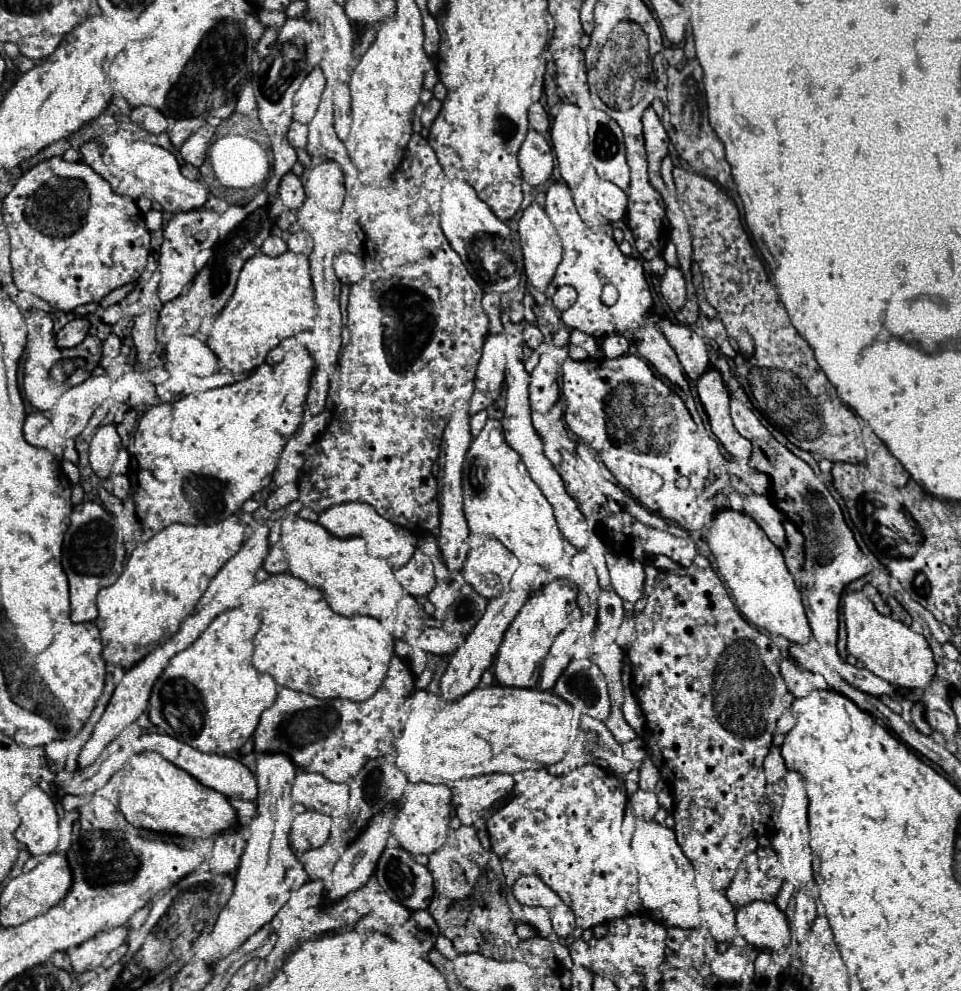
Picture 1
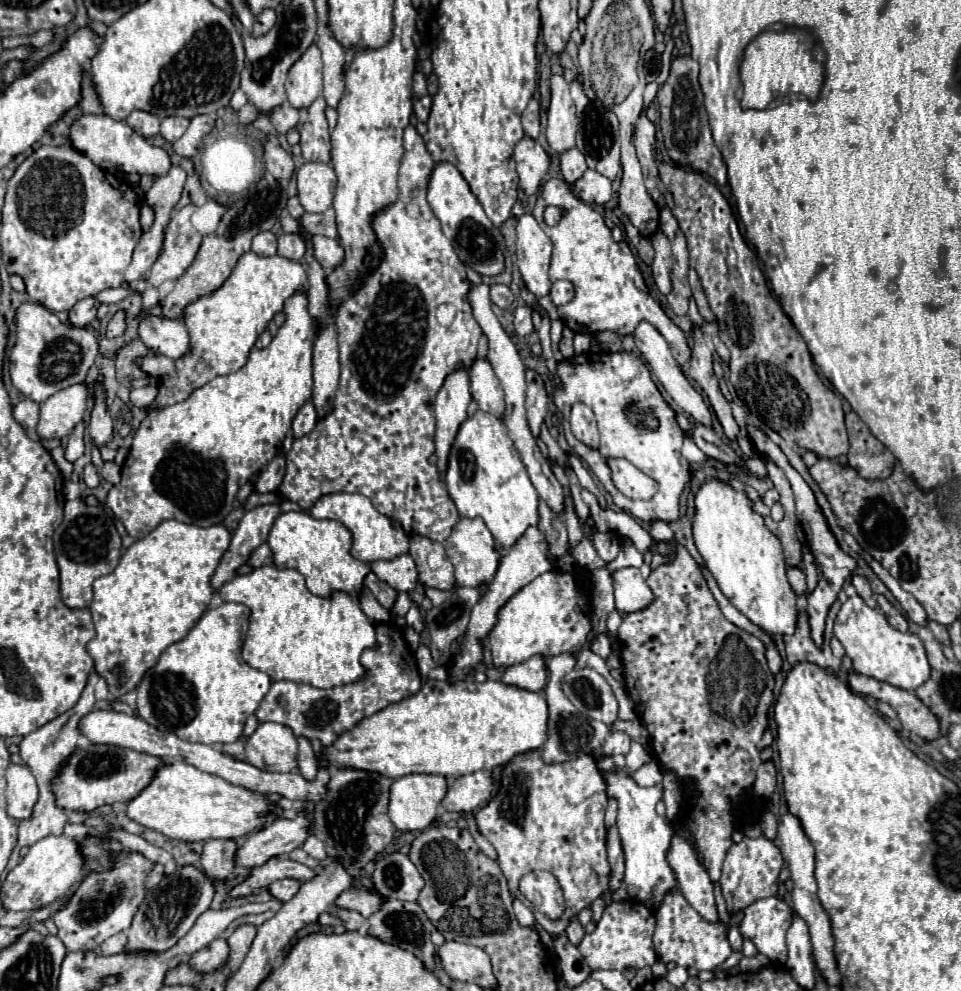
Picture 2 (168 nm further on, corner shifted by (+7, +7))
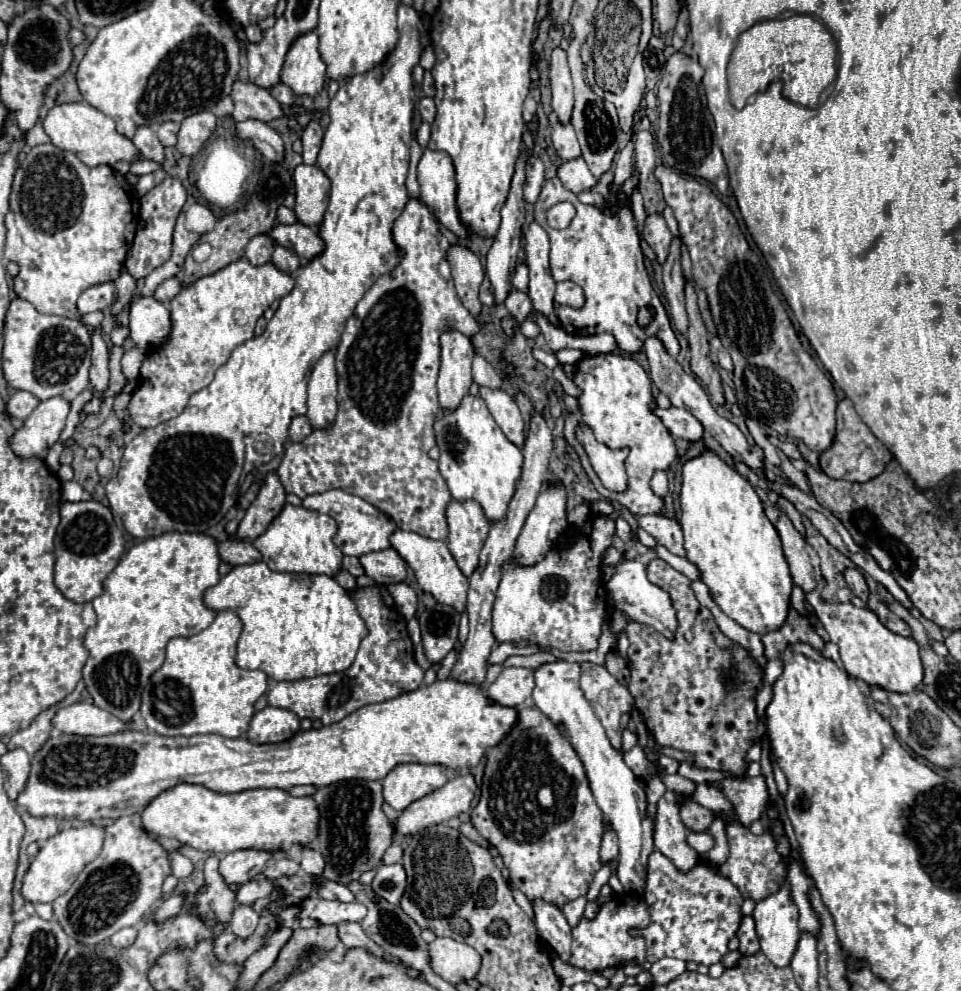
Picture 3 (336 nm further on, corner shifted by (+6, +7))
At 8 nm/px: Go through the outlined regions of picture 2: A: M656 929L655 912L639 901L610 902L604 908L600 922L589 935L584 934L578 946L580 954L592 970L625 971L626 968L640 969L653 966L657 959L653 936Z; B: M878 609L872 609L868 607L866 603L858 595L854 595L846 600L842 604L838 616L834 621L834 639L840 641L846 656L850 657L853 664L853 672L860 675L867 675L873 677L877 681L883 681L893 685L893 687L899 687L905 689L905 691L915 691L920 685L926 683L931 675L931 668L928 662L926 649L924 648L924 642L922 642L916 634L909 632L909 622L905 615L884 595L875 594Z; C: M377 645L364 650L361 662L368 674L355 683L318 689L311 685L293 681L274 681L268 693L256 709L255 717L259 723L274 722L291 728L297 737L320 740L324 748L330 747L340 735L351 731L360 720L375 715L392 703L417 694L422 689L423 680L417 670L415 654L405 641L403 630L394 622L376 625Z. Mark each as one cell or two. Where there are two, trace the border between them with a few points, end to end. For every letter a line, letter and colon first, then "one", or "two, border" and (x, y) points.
A: one
B: two, border (878, 608), (889, 624), (897, 630), (908, 632)
C: one

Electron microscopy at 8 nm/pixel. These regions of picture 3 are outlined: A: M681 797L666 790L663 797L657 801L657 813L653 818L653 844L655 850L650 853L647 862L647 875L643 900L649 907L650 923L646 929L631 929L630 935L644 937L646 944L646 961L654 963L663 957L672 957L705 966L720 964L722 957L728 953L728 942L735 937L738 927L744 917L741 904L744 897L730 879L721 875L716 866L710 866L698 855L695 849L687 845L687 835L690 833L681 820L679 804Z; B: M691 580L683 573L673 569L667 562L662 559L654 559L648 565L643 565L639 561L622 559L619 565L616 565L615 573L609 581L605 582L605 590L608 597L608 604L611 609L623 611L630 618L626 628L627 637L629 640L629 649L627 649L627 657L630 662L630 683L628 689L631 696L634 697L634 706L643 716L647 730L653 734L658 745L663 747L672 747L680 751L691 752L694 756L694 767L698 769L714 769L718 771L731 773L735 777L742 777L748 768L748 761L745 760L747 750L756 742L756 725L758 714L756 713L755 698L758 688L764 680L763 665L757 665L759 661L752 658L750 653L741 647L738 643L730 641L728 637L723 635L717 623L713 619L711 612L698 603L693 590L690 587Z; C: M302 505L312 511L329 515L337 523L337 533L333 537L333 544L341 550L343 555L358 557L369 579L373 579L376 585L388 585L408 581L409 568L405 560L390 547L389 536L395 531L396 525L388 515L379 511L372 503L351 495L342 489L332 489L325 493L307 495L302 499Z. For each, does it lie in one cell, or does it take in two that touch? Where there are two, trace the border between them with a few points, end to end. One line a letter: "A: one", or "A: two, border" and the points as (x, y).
A: two, border (655, 850), (658, 849), (681, 870), (689, 870), (700, 856)
B: two, border (646, 566), (646, 576), (670, 597), (677, 626), (669, 639), (648, 624), (631, 621)
C: two, border (389, 547), (365, 552), (358, 557)

